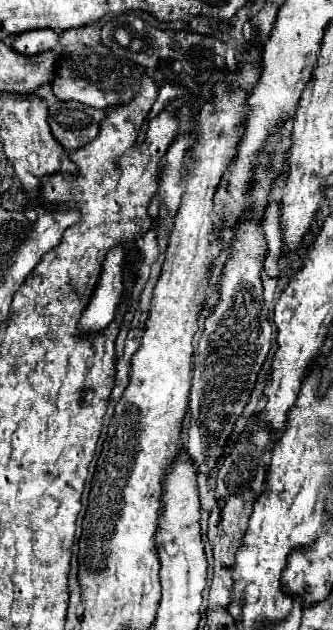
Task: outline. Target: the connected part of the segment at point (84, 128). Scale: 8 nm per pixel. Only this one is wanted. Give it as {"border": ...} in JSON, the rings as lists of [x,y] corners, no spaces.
{"border":[[[54,102],[50,106],[48,124],[54,138],[68,150],[76,150],[92,142],[100,132],[100,120],[106,112],[78,102]]]}

